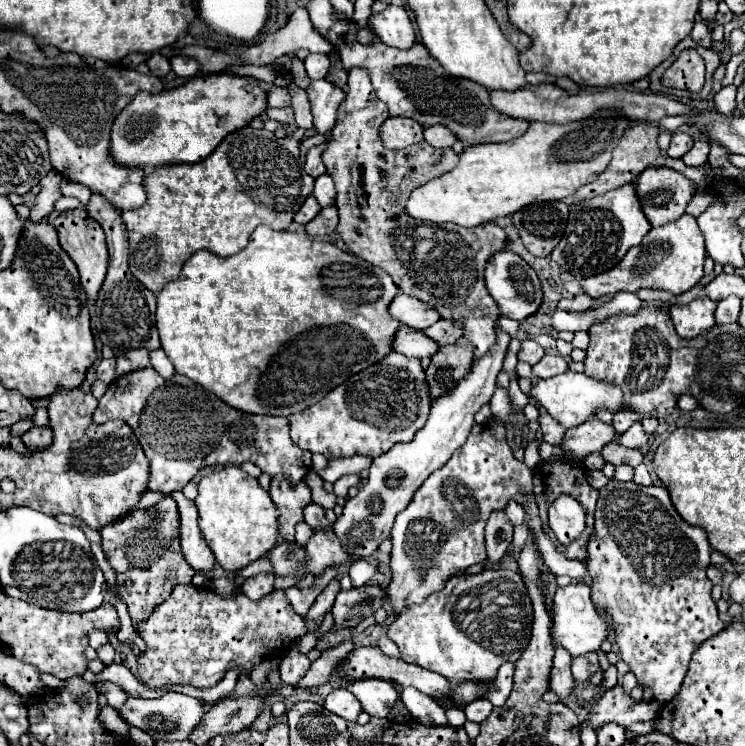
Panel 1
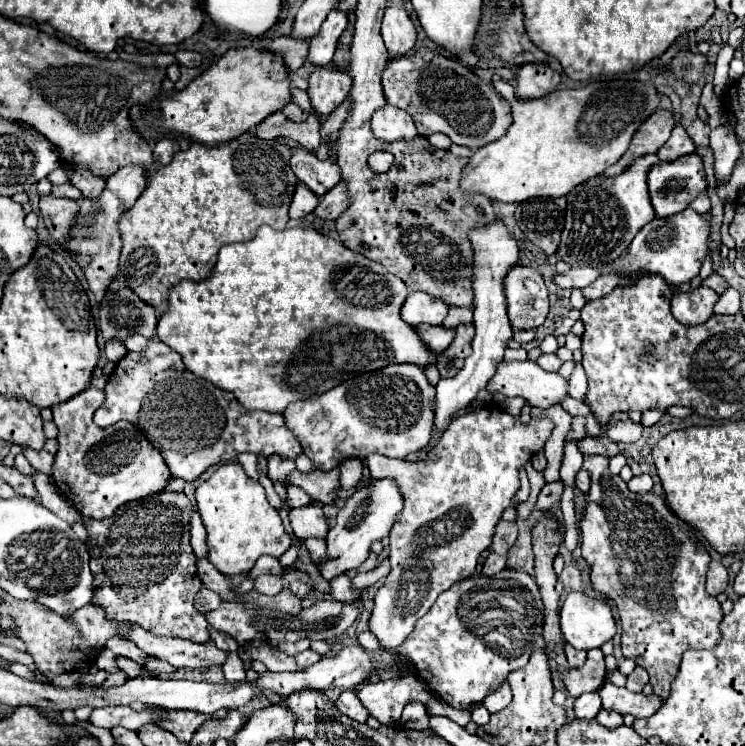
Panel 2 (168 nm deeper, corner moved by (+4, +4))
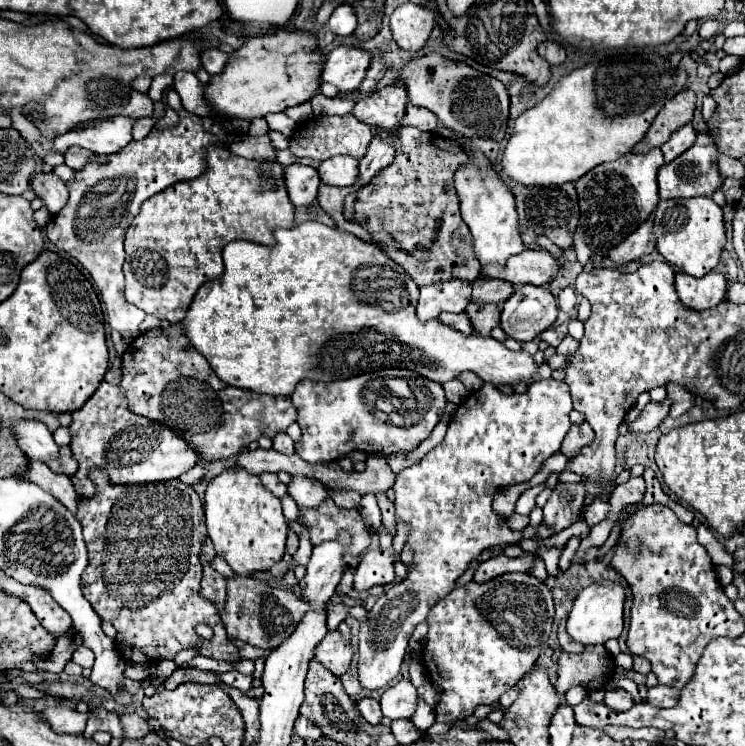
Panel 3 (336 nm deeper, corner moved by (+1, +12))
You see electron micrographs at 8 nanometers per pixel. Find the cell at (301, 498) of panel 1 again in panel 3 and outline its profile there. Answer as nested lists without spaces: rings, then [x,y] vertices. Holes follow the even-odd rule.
[[[281,432],[281,434],[277,434],[277,436],[273,438],[273,448],[275,448],[277,452],[281,452],[281,454],[293,454],[293,452],[295,452],[293,440],[291,440],[285,432]]]

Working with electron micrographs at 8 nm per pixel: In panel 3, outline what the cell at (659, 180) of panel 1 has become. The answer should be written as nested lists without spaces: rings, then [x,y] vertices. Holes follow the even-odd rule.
[[[697,134],[695,144],[683,152],[679,158],[675,158],[671,164],[661,166],[659,170],[659,196],[661,200],[667,198],[693,198],[693,196],[711,196],[715,190],[721,188],[723,176],[717,168],[719,150],[711,134]]]

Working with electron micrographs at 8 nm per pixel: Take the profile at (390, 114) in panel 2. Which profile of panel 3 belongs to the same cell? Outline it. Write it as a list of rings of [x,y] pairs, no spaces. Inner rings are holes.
[[[391,84],[391,86],[385,86],[377,92],[373,92],[371,96],[361,98],[355,104],[351,114],[357,120],[361,120],[363,124],[391,130],[391,128],[399,126],[399,122],[405,114],[407,102],[409,102],[407,90],[403,86]]]

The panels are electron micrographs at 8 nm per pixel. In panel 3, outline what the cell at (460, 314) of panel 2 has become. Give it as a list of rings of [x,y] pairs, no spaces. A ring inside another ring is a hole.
[[[479,278],[473,282],[473,302],[495,302],[501,304],[507,298],[515,294],[515,286],[505,282],[505,280],[495,280],[495,278]]]

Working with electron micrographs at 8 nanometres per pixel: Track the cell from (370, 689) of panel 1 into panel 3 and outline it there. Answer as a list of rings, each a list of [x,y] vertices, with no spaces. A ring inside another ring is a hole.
[[[401,680],[385,690],[381,696],[381,710],[383,716],[397,720],[397,718],[413,718],[415,708],[417,708],[419,696],[415,686],[409,680]]]

